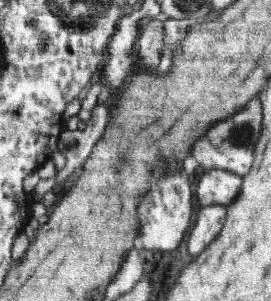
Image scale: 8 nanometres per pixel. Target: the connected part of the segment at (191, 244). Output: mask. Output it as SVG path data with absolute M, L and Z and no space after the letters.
M226 206L201 207L196 215L194 229L190 231L190 237L188 237L188 251L193 259L208 247L208 243L216 239L216 235L224 225L224 219L226 219Z

